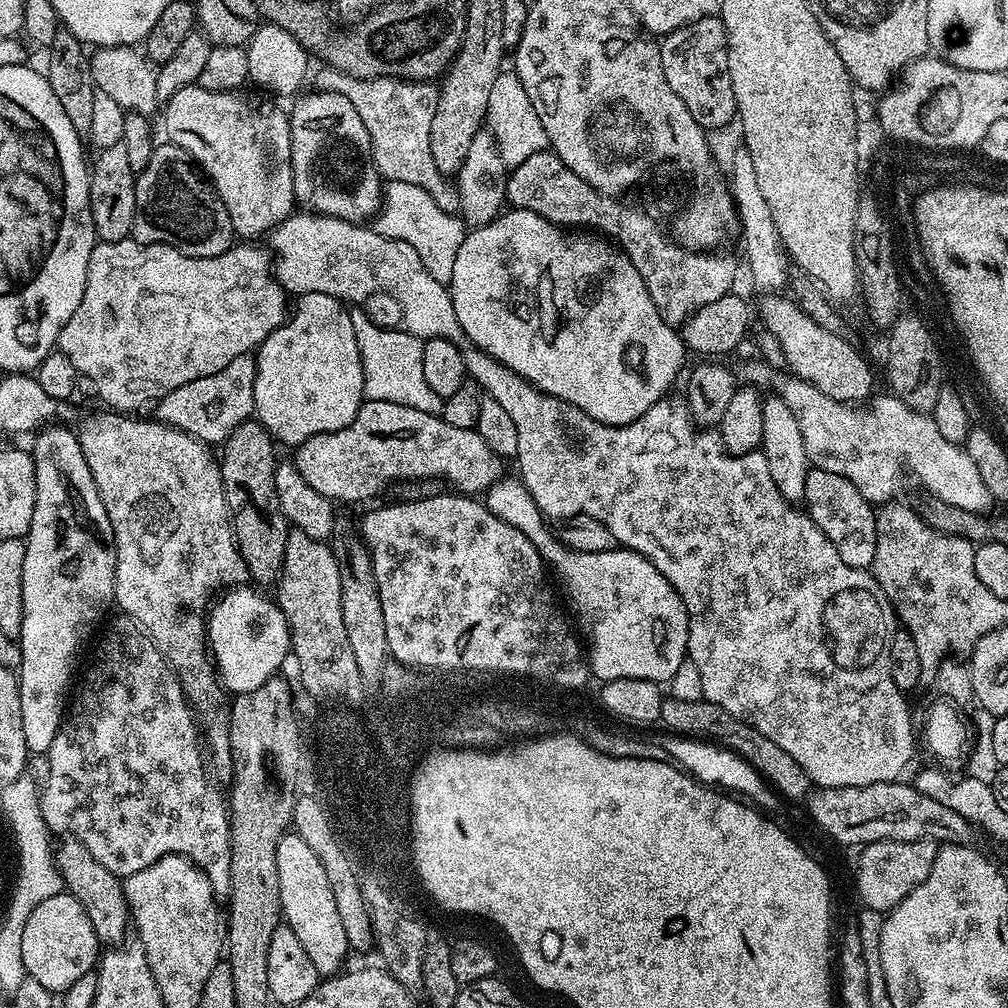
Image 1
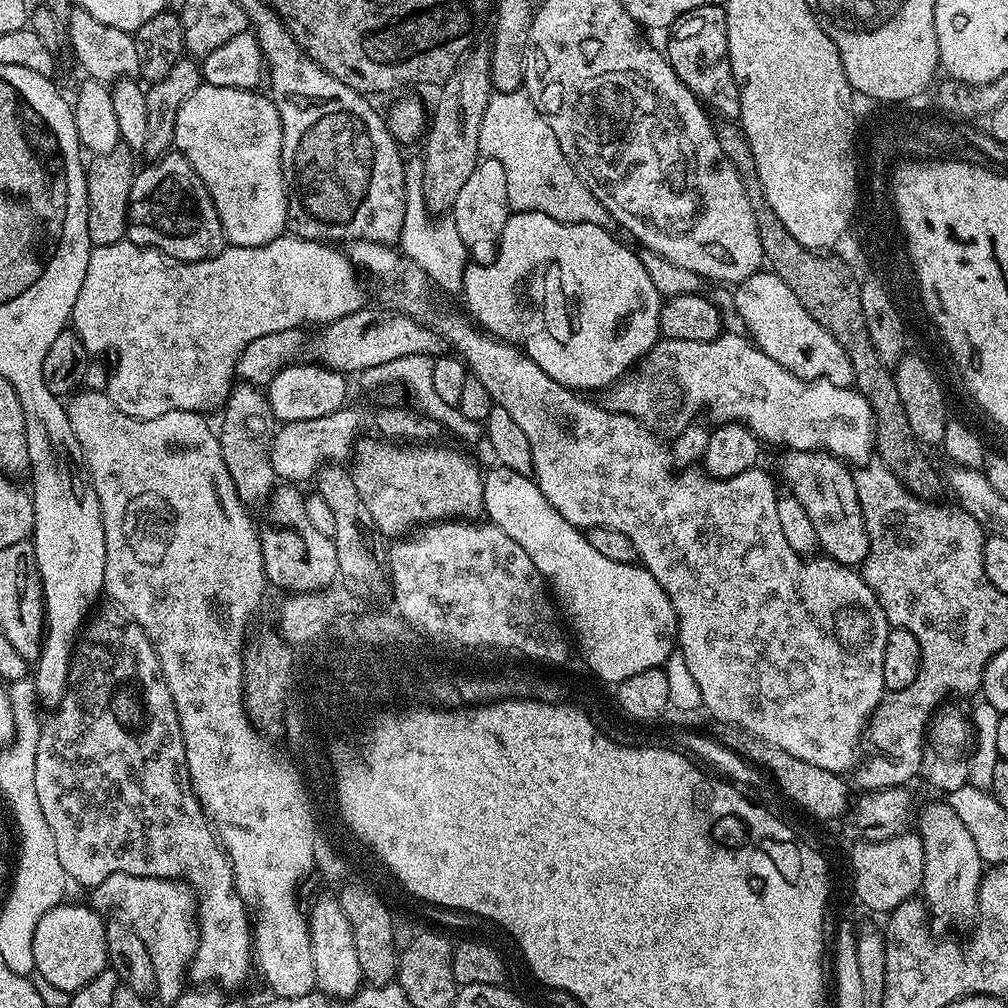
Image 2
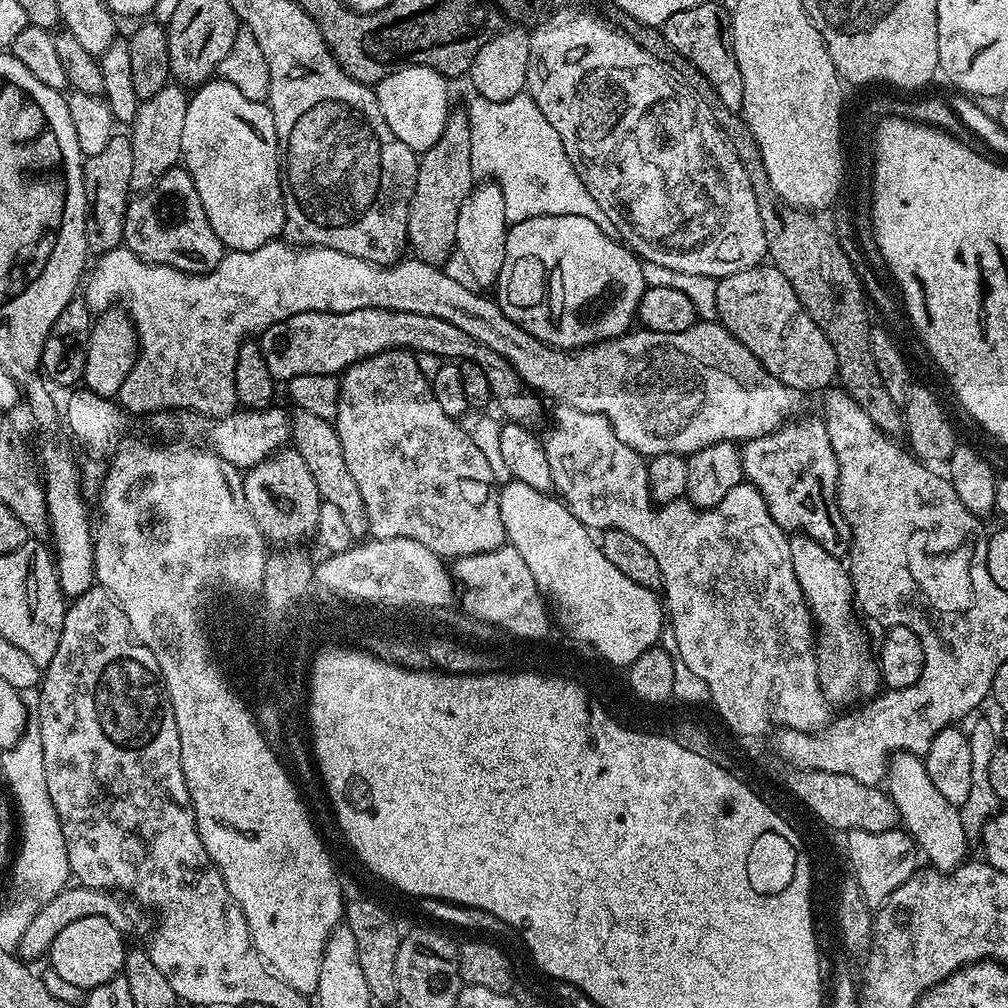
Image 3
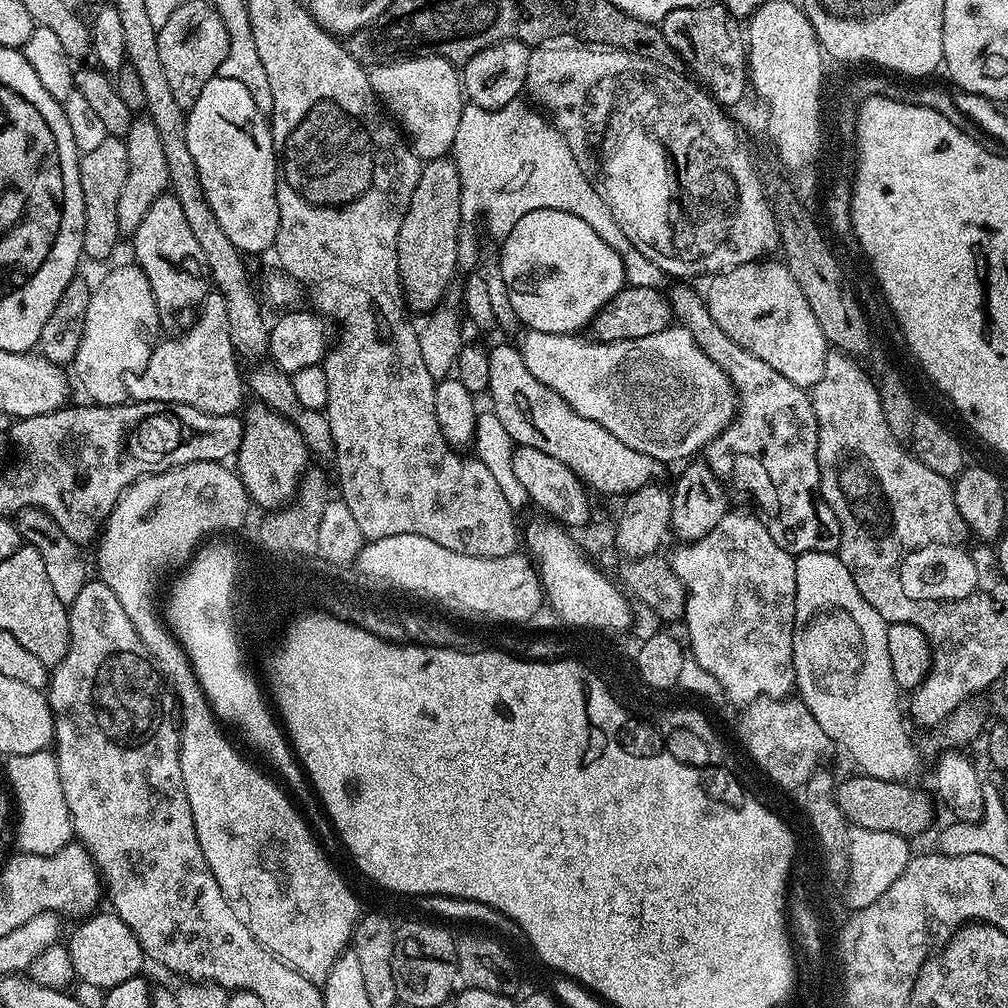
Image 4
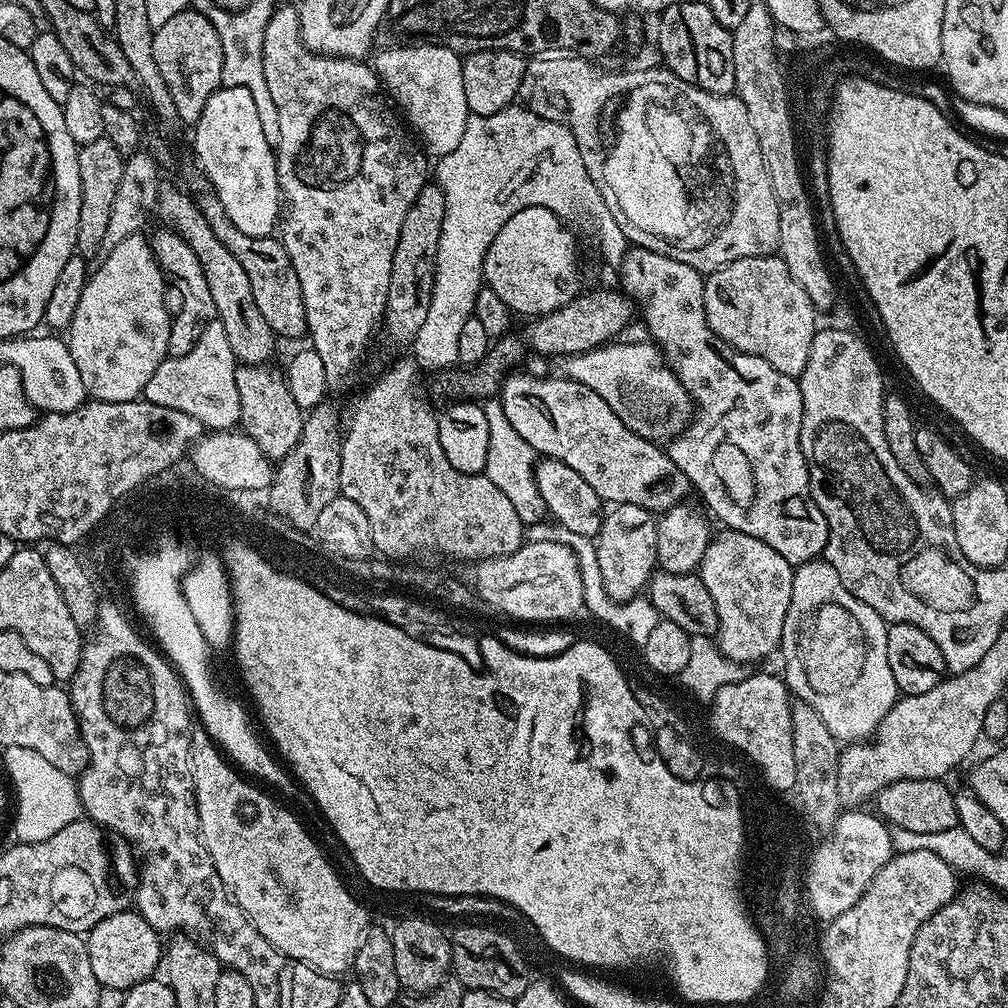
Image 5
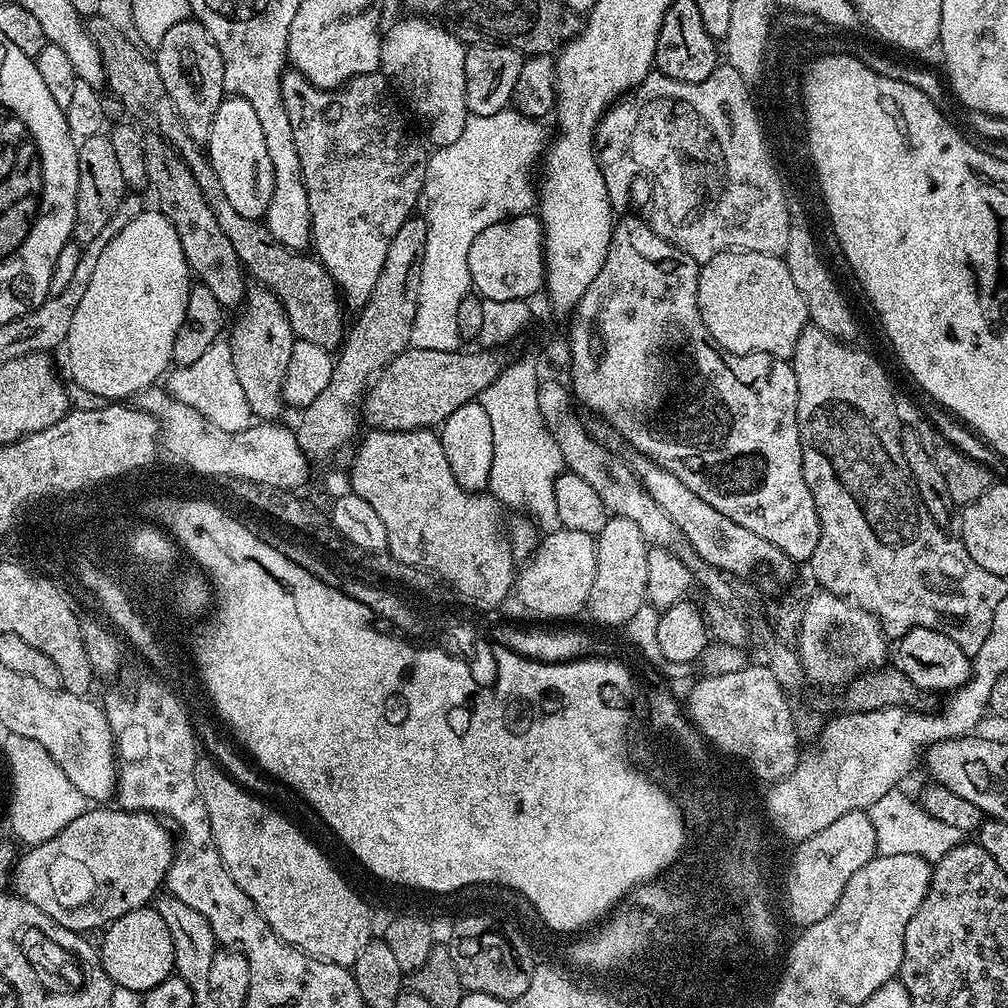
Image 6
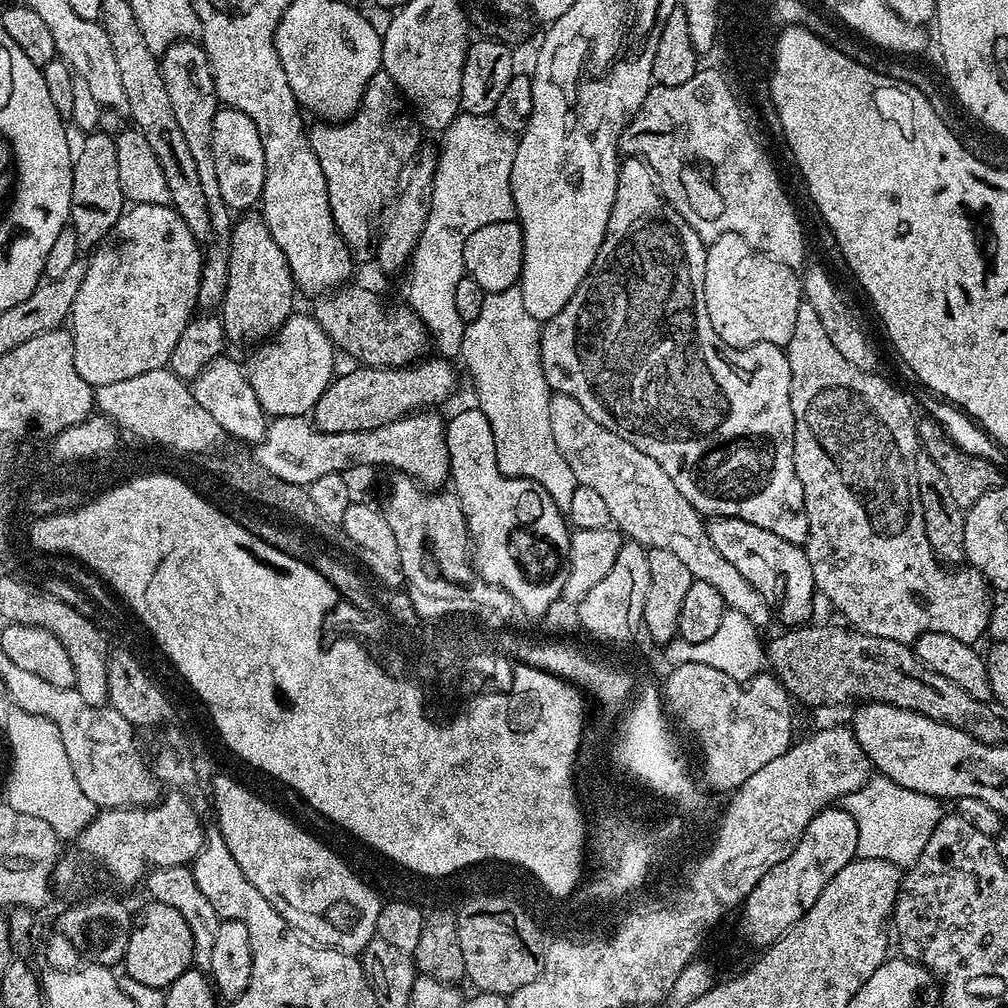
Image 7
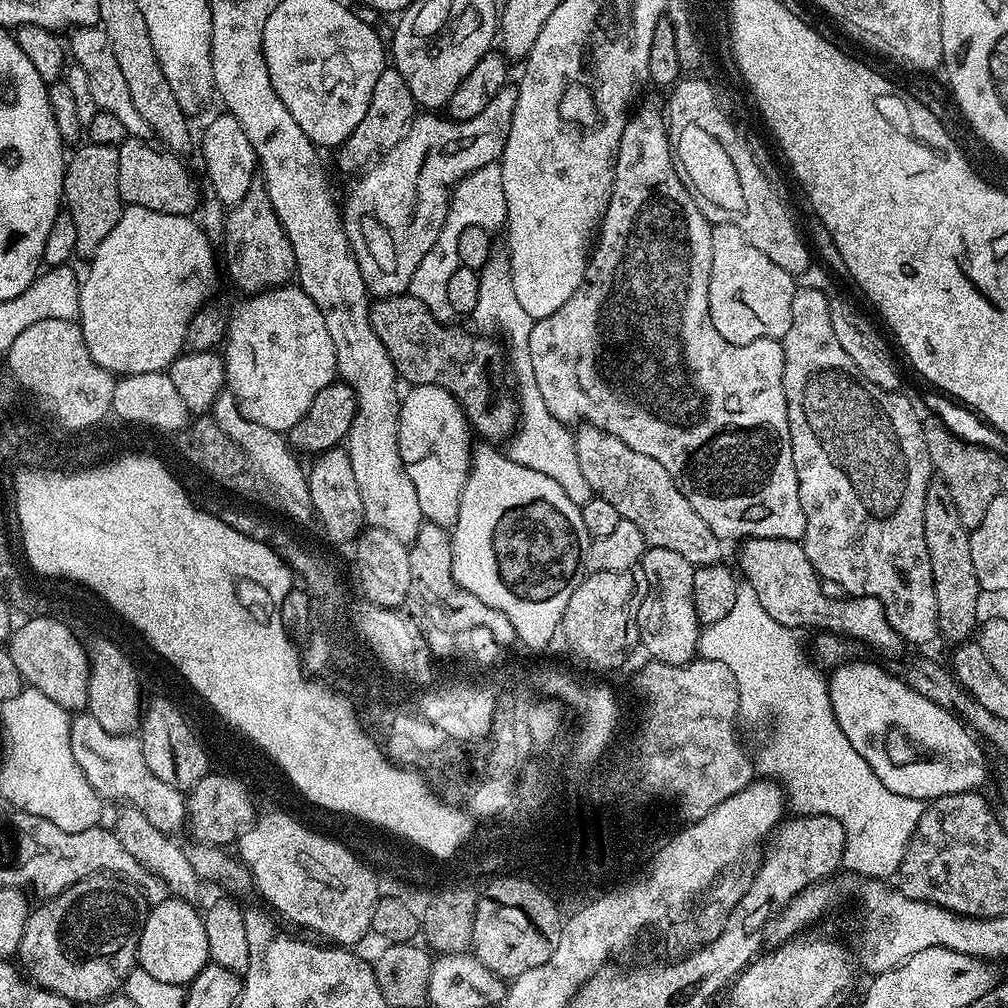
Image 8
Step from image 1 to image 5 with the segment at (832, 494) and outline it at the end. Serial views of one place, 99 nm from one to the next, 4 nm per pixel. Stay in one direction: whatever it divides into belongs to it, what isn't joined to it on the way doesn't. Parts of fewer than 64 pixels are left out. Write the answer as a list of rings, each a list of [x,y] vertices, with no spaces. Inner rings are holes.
[[[632,246],[629,247],[627,254],[625,254],[622,262],[618,265],[618,272],[620,272],[621,284],[619,284],[619,287],[625,296],[631,298],[633,305],[638,309],[639,319],[640,316],[644,319],[644,324],[648,327],[649,334],[653,336],[649,337],[654,341],[656,347],[664,353],[664,359],[668,367],[681,380],[682,386],[688,387],[688,393],[692,395],[696,407],[692,423],[689,424],[688,429],[681,436],[676,437],[675,440],[667,445],[666,451],[668,456],[673,459],[675,465],[678,466],[678,470],[682,470],[682,474],[686,474],[689,485],[694,489],[694,492],[697,492],[708,503],[709,509],[707,508],[707,511],[713,517],[716,515],[724,523],[723,527],[725,529],[741,532],[742,534],[750,534],[750,538],[758,538],[762,542],[766,542],[766,546],[778,550],[778,554],[782,554],[782,558],[786,558],[786,562],[790,562],[794,566],[804,564],[807,560],[823,557],[824,548],[828,544],[828,519],[824,517],[822,510],[818,510],[818,502],[814,502],[812,491],[810,490],[808,463],[802,454],[800,435],[802,434],[804,403],[802,402],[802,390],[797,377],[782,374],[782,370],[770,366],[770,362],[766,362],[766,358],[758,358],[754,354],[746,354],[745,352],[739,352],[737,348],[731,348],[721,336],[714,334],[704,309],[705,277],[698,270],[694,270],[694,266],[686,266],[686,262],[678,262],[666,254],[658,254],[645,248]]]

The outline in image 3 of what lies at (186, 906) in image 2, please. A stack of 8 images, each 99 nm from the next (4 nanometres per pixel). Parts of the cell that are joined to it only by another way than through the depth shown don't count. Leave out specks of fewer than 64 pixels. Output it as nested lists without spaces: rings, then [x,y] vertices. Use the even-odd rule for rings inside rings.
[[[65,886],[59,894],[50,898],[50,902],[44,904],[44,909],[36,915],[34,922],[30,922],[30,926],[26,926],[26,934],[22,934],[18,955],[25,962],[33,962],[32,960],[38,959],[39,956],[41,959],[54,942],[54,938],[58,938],[63,927],[70,926],[70,922],[78,922],[78,918],[101,916],[114,922],[114,926],[119,932],[131,934],[140,920],[140,912],[142,913],[141,905],[137,904],[135,900],[125,898],[107,888]]]

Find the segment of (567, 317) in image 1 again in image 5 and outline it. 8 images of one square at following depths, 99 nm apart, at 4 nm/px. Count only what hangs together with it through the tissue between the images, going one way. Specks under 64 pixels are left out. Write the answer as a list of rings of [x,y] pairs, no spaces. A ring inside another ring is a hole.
[[[530,206],[526,210],[518,210],[498,234],[494,234],[494,242],[490,242],[490,250],[486,250],[484,259],[484,282],[488,289],[517,317],[535,318],[545,316],[562,306],[569,304],[574,297],[580,295],[580,260],[576,257],[576,240],[567,228],[565,221],[556,216],[548,208]]]

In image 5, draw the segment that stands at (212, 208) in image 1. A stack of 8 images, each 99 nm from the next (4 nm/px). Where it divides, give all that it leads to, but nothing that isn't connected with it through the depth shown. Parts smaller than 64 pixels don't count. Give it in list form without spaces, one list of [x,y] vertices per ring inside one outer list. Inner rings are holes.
[[[164,226],[161,229],[161,232],[151,233],[150,243],[152,252],[160,263],[160,269],[166,274],[167,283],[176,287],[176,292],[184,303],[180,317],[172,320],[172,333],[168,339],[168,356],[181,356],[194,350],[206,330],[208,321],[216,319],[216,307],[210,294],[210,286],[206,283],[206,274],[202,274],[202,266],[194,250],[190,250],[190,246],[186,246],[186,242],[182,242],[179,234],[171,228]]]

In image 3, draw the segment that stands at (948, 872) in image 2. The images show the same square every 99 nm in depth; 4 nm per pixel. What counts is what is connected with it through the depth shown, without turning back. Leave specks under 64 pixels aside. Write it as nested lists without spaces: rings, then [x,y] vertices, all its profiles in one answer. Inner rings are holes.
[[[909,752],[895,753],[888,762],[886,791],[899,810],[903,831],[915,840],[917,849],[931,867],[940,872],[952,872],[965,863],[970,837],[962,826],[959,807],[946,802],[946,797],[930,782],[921,757]]]

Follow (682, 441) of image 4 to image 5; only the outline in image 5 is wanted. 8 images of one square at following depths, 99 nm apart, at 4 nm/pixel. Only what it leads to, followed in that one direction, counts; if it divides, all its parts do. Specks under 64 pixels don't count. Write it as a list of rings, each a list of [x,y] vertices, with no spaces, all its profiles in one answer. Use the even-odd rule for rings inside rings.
[[[609,342],[593,352],[563,357],[563,375],[577,380],[602,396],[611,410],[634,432],[655,442],[671,442],[681,436],[694,415],[694,401],[688,387],[682,386],[668,367],[664,353],[655,343],[620,344]]]

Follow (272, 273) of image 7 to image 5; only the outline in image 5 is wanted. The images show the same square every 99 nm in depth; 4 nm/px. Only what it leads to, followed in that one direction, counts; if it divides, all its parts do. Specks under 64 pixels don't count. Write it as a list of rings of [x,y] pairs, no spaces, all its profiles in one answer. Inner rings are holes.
[[[240,364],[237,367],[239,427],[244,435],[258,442],[258,450],[262,450],[268,460],[279,462],[294,450],[302,434],[306,412],[298,406],[298,402],[294,402],[285,373],[272,367],[268,364]]]

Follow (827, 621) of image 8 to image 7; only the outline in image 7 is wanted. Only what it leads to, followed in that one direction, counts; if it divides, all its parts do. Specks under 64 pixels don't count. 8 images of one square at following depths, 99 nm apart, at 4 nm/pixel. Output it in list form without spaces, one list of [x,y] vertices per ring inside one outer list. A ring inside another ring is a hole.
[[[718,516],[709,519],[706,525],[709,540],[714,544],[714,548],[765,599],[766,605],[777,621],[780,619],[784,626],[800,626],[809,619],[807,616],[812,612],[812,596],[814,597],[816,592],[816,583],[810,570],[810,558],[801,545],[786,542],[786,538],[778,538],[778,534],[774,534],[771,530],[762,530],[762,526],[754,526],[754,522],[742,522],[742,518]]]

